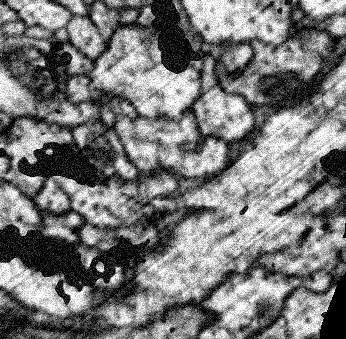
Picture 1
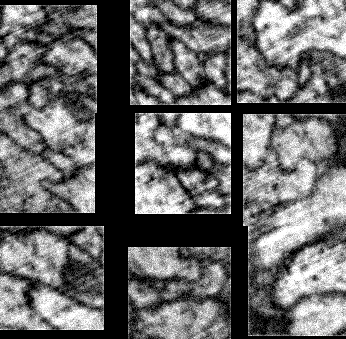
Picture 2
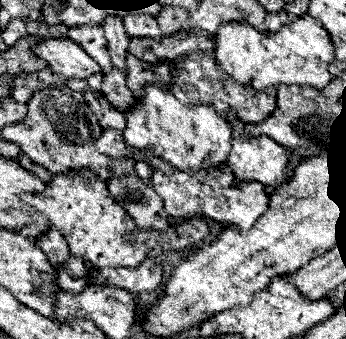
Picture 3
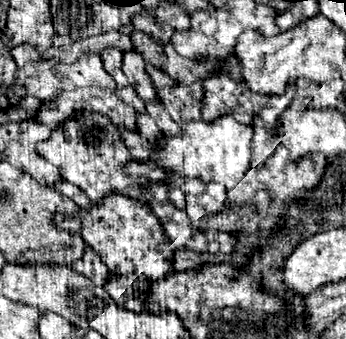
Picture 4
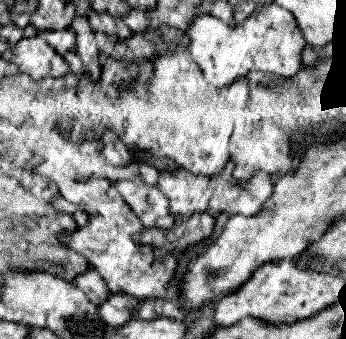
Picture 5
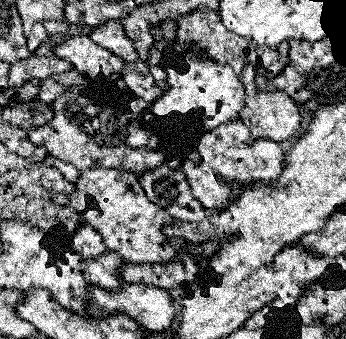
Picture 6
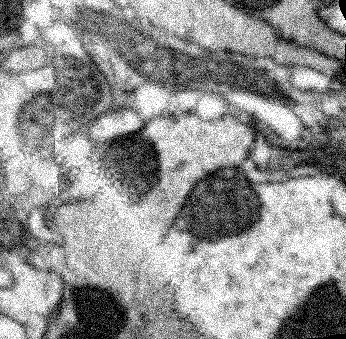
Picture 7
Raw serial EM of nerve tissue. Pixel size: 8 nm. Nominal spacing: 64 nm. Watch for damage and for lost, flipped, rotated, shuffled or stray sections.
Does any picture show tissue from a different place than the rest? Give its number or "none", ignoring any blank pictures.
7

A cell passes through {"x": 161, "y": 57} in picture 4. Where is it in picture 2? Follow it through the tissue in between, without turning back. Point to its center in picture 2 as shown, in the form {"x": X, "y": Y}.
{"x": 178, "y": 17}

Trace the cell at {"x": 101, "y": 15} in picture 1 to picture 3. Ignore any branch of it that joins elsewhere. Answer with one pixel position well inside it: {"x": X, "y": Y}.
{"x": 139, "y": 74}

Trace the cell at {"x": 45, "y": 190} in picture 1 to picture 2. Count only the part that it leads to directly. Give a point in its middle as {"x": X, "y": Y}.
{"x": 90, "y": 239}

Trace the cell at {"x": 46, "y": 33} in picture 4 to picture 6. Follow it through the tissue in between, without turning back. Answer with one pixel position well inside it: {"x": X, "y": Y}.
{"x": 37, "y": 4}

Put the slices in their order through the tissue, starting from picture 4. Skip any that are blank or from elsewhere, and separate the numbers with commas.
4, 2, 5, 3, 6, 1

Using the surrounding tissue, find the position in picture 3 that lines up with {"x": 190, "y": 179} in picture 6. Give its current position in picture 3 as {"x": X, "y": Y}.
{"x": 153, "y": 182}

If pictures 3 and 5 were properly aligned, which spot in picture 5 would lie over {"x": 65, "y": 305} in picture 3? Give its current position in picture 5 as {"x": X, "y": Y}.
{"x": 100, "y": 336}

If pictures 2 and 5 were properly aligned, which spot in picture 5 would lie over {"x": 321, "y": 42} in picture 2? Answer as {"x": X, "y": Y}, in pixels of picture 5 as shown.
{"x": 263, "y": 66}

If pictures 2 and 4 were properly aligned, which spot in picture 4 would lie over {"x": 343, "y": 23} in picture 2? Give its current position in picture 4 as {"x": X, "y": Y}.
{"x": 323, "y": 47}

